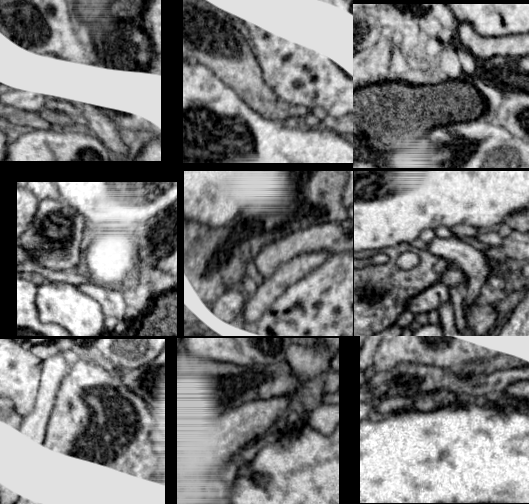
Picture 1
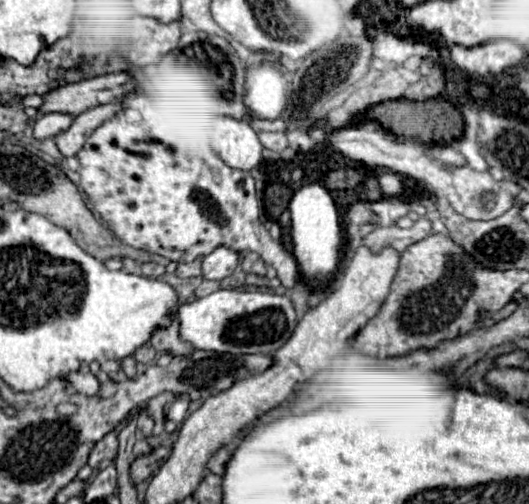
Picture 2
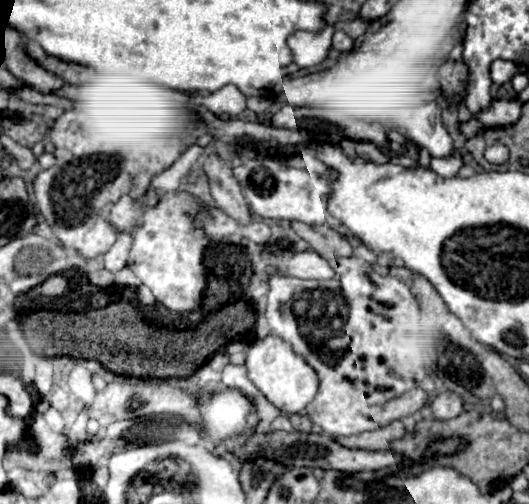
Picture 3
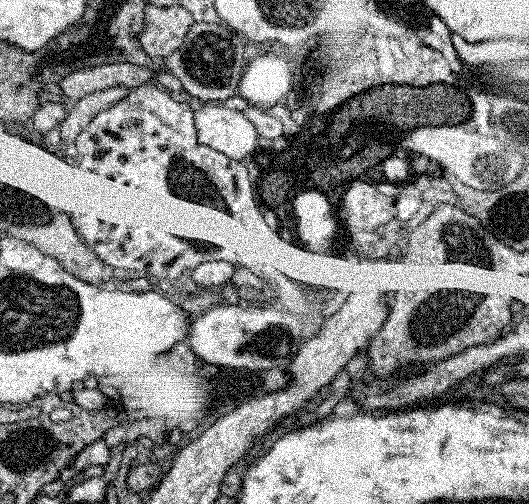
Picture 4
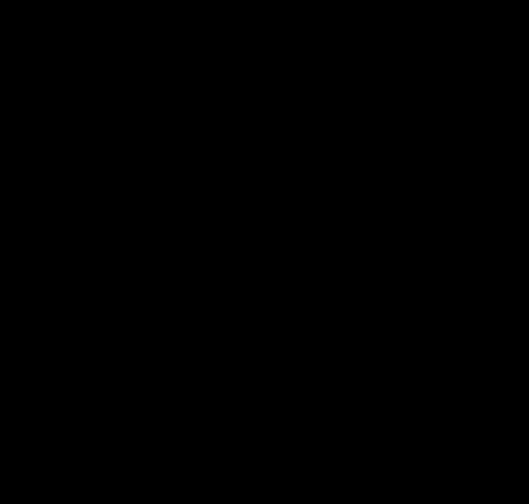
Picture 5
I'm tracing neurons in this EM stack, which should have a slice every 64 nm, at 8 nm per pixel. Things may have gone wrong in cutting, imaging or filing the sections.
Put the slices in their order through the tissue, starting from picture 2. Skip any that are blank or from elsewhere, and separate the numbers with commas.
2, 4, 1, 3

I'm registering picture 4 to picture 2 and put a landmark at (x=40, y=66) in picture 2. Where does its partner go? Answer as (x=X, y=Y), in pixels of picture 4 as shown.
(x=45, y=46)

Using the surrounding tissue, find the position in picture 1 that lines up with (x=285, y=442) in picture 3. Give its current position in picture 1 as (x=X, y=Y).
(x=43, y=257)

